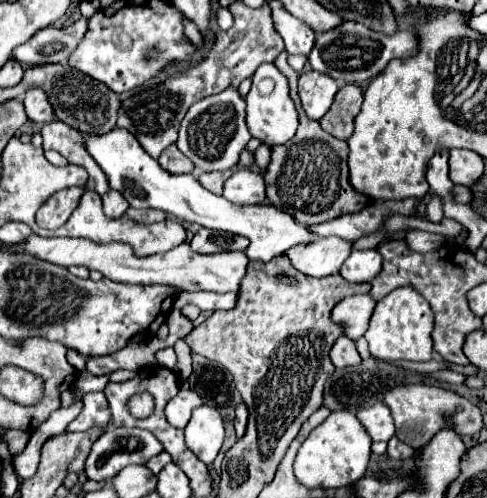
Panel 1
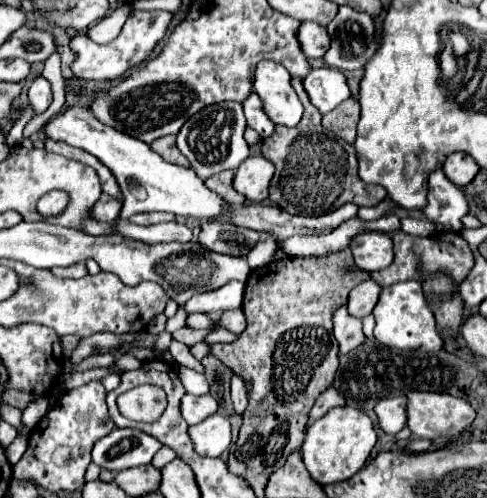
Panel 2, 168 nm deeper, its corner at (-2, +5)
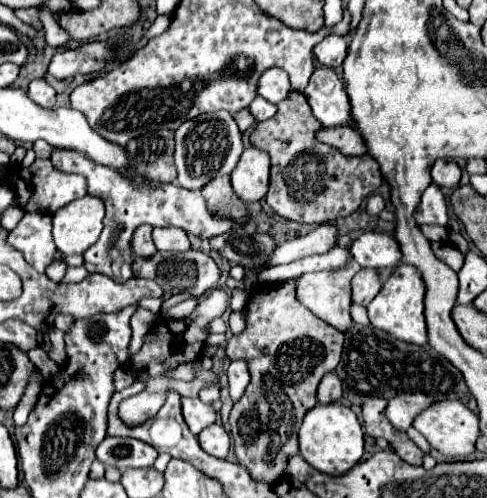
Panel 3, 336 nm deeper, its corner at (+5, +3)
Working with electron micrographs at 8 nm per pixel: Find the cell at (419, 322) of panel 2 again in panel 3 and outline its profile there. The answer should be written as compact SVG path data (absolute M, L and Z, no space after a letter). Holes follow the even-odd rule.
M398 264L394 274L384 282L380 294L368 304L368 316L374 328L396 336L398 340L408 340L410 344L426 344L426 322L424 322L424 294L426 286L418 268L408 264Z

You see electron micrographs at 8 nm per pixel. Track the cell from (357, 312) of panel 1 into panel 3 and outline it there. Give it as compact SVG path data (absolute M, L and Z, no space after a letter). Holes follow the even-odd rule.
M362 268L354 278L352 278L352 300L356 304L368 306L376 294L380 292L382 282L380 282L380 274L374 268Z

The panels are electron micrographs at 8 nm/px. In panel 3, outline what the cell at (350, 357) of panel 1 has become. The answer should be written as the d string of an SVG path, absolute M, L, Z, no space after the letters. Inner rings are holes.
M350 258L346 266L330 272L312 272L312 274L302 274L296 278L296 298L300 304L304 304L310 312L314 312L320 320L332 324L334 328L340 328L342 332L348 330L348 324L352 324L350 318L350 304L352 304L352 290L350 290L350 280L352 276L360 270L360 264Z

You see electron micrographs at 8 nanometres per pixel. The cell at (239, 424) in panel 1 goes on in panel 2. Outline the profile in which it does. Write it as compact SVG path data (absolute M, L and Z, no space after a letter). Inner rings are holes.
M233 376L231 380L231 400L233 400L235 412L243 414L247 408L247 394L245 394L245 384L239 376Z

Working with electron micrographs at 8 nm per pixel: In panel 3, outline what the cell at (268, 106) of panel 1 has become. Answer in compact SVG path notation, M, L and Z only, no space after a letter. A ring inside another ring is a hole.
M268 68L264 76L260 76L258 94L264 96L268 102L278 104L282 98L288 96L288 92L290 92L290 80L282 68Z

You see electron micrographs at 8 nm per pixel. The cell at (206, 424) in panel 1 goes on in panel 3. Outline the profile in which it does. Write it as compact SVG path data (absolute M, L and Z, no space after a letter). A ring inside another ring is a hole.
M212 424L212 428L206 428L200 436L198 442L202 446L202 450L206 450L208 454L216 456L216 458L226 458L228 450L230 450L230 438L228 432L224 430L222 424Z

